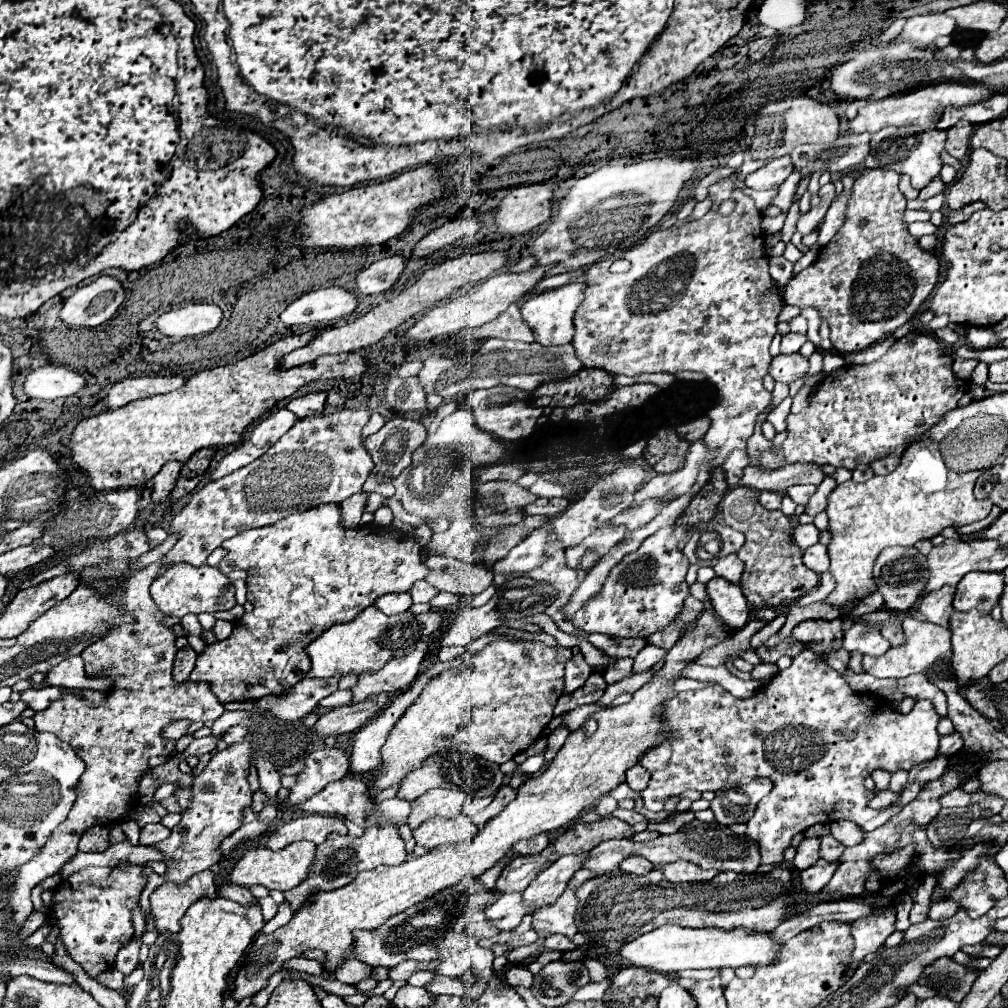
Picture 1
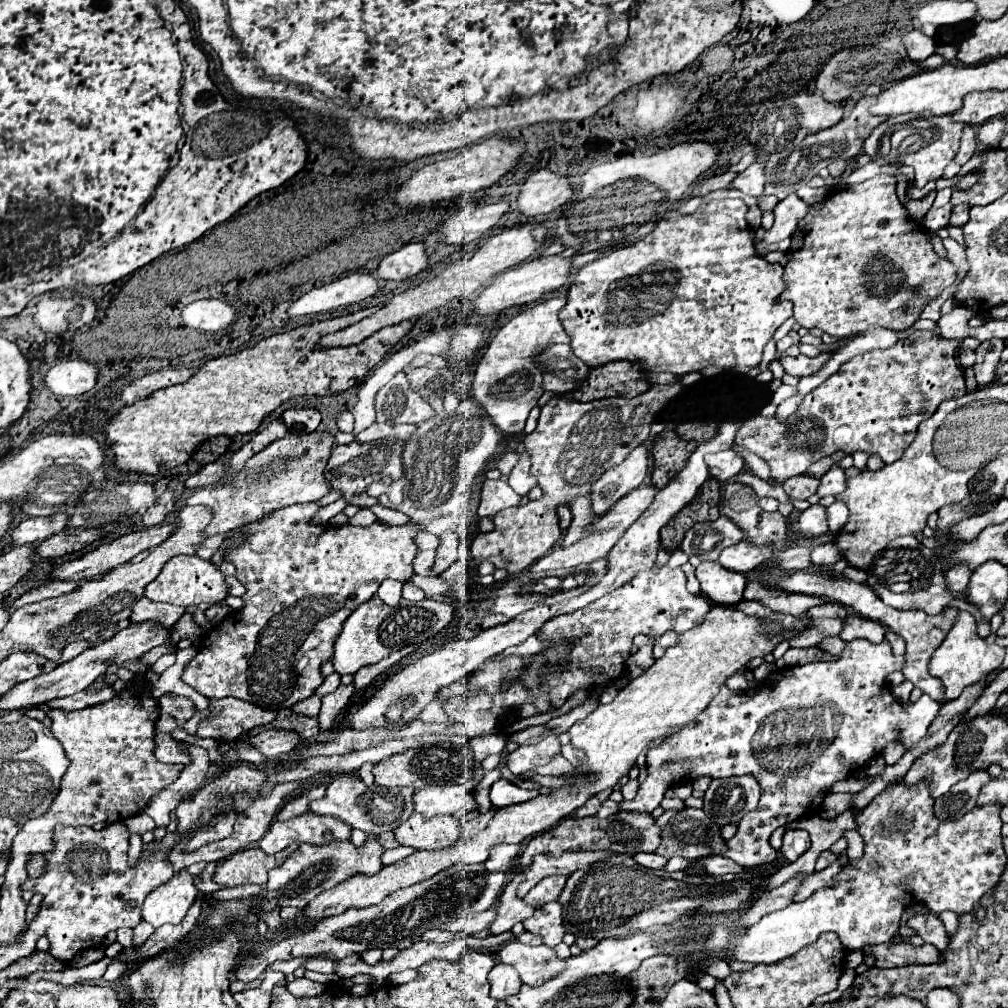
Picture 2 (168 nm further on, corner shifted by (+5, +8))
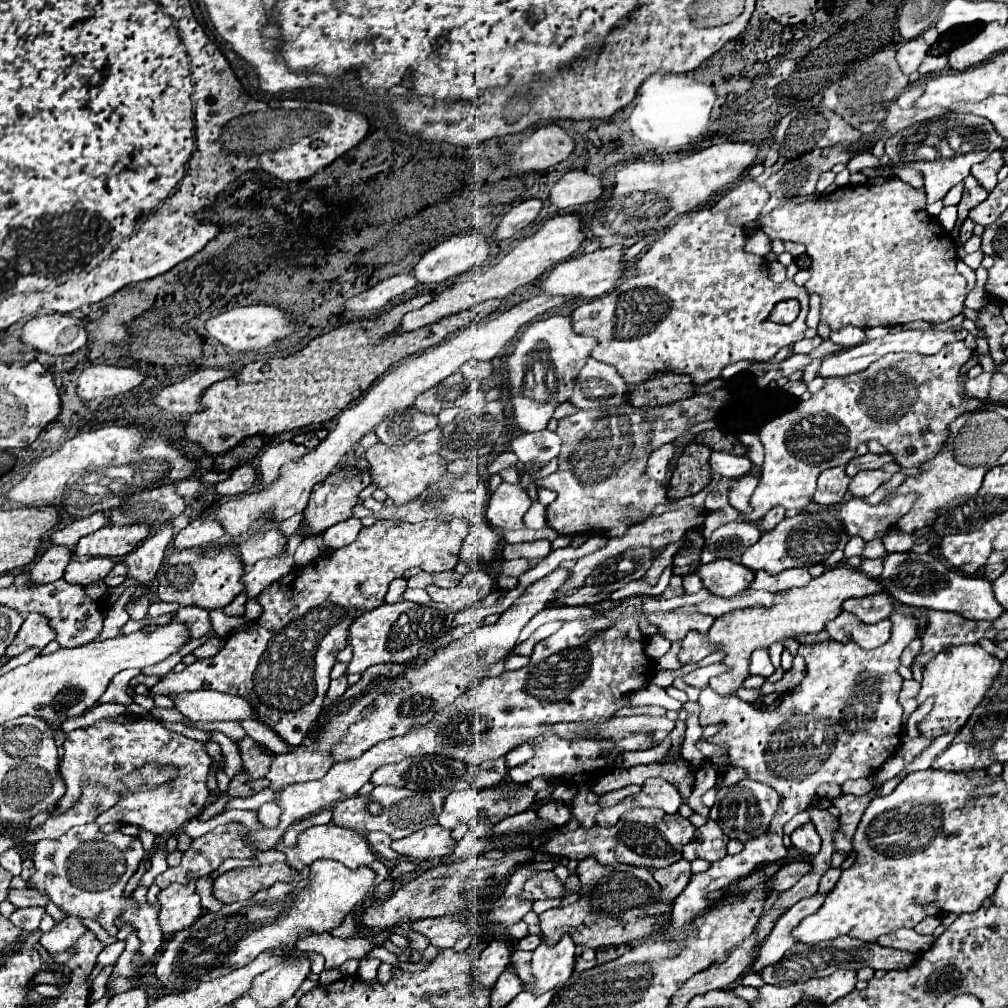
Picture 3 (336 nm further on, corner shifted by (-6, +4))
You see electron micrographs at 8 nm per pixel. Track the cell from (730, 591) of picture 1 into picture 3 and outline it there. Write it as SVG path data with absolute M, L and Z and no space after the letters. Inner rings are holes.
M714 560L698 568L698 574L704 586L722 598L736 596L738 592L746 592L754 582L754 572L744 568L732 560Z

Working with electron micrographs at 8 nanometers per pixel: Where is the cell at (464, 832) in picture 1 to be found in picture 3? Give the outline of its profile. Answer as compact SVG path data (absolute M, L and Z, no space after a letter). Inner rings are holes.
M440 824L436 826L426 826L402 840L392 842L392 848L408 856L412 860L434 860L442 856L450 856L454 852L456 840L452 838L452 830L442 828Z

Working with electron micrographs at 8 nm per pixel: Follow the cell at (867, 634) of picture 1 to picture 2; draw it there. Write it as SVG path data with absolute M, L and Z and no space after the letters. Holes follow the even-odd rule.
M847 616L843 620L843 629L839 637L845 642L855 640L855 638L865 638L877 644L877 642L883 642L885 638L885 626L875 620L861 618L861 616Z

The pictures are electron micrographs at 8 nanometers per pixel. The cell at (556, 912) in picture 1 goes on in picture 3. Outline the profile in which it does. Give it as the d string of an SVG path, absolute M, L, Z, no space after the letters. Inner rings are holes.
M562 936L558 944L542 942L534 950L532 958L532 972L536 984L526 984L524 988L532 992L546 992L550 988L556 988L572 976L572 968L574 968L574 942L570 940L570 936Z

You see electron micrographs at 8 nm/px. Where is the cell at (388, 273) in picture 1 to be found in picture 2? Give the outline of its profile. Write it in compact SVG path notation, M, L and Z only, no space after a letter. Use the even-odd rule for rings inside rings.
M415 242L385 256L377 272L379 272L379 278L383 280L407 280L423 272L427 266L429 266L427 246L425 242Z

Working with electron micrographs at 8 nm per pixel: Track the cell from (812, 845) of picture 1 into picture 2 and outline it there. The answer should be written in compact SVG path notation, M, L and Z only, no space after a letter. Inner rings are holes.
M787 830L783 834L781 852L789 862L795 862L809 848L811 848L811 840L809 840L809 832L807 830Z

